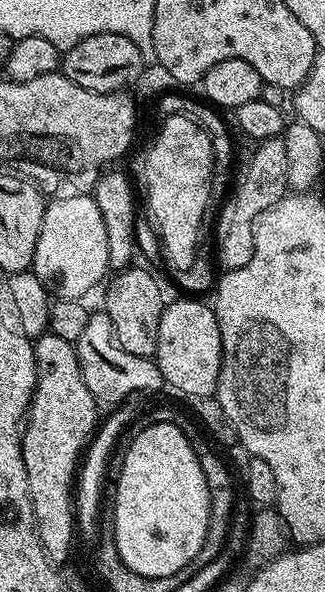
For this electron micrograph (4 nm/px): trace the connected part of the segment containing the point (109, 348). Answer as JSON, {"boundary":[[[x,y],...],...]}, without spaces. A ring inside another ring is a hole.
{"boundary":[[[104,312],[90,313],[87,329],[75,345],[83,384],[91,388],[98,403],[121,404],[132,399],[132,394],[153,394],[165,386],[165,378],[159,372],[156,361],[125,351],[123,344],[119,344],[119,336],[115,336],[115,324],[111,324],[111,316]]]}

